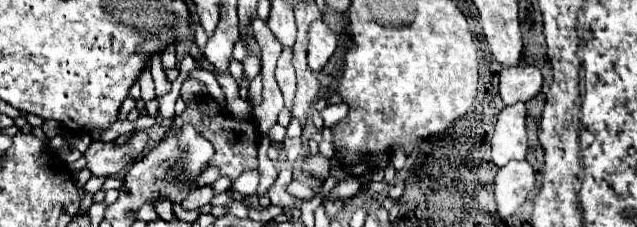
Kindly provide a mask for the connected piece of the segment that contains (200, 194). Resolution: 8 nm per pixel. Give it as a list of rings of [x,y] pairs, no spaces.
[[[202,186],[202,188],[198,188],[192,196],[188,196],[188,200],[184,200],[182,208],[186,208],[186,210],[202,208],[202,206],[210,204],[212,198],[214,198],[214,188],[212,188],[212,186]]]

